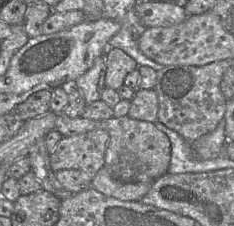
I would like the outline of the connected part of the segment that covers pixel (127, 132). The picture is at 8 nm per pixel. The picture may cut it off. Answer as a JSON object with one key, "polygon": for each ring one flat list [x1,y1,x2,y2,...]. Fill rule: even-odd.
{"polygon":[[58,114,55,129,63,136,73,136,95,129,104,129,109,133,109,142,105,153,104,168,121,182,153,182,168,173,171,160,171,144,168,136,148,121,136,120,128,115,111,117,105,120,87,119,82,116,70,118]]}

